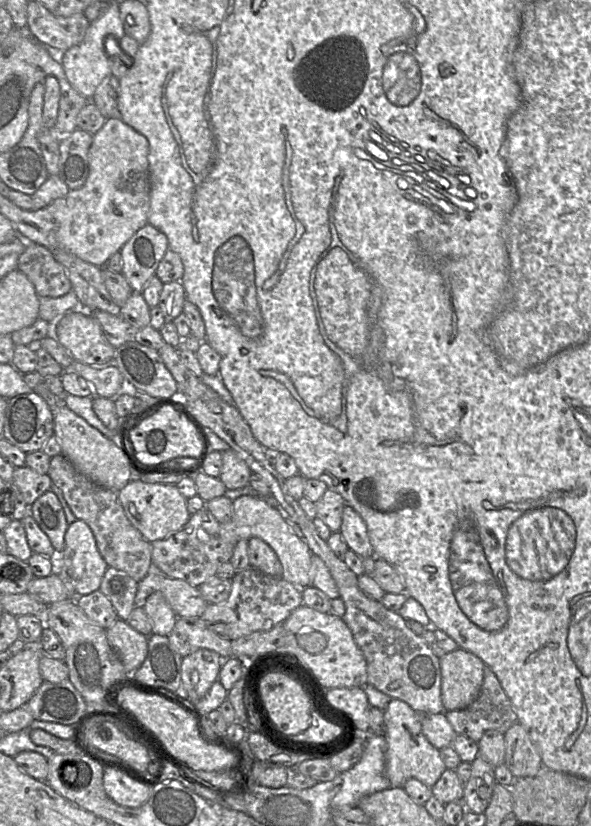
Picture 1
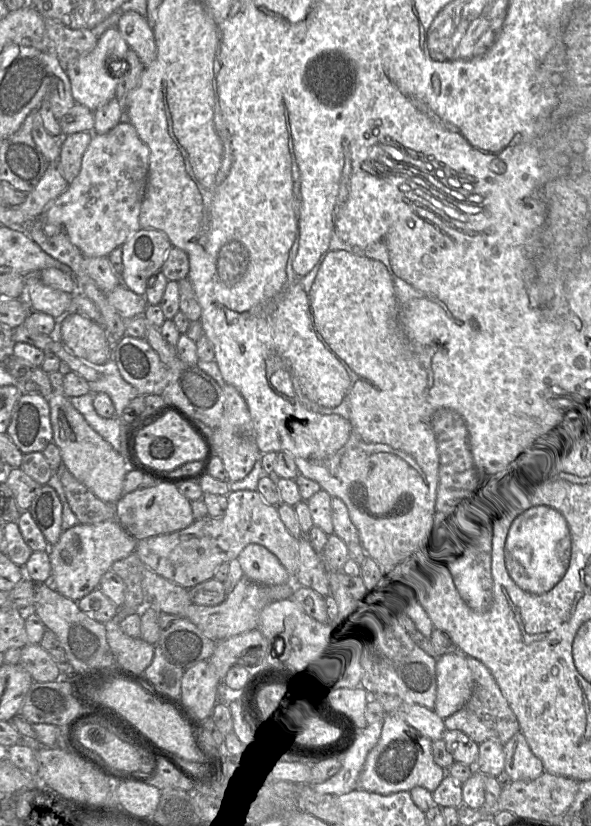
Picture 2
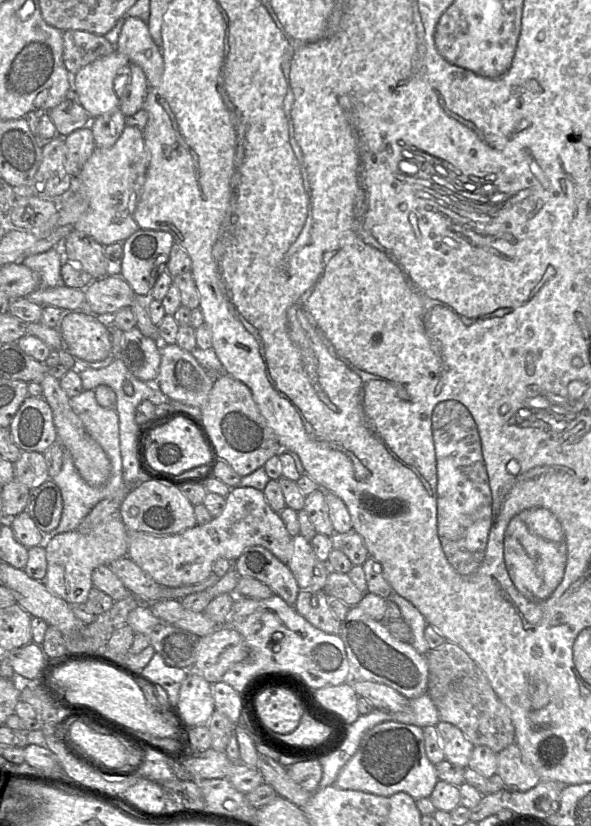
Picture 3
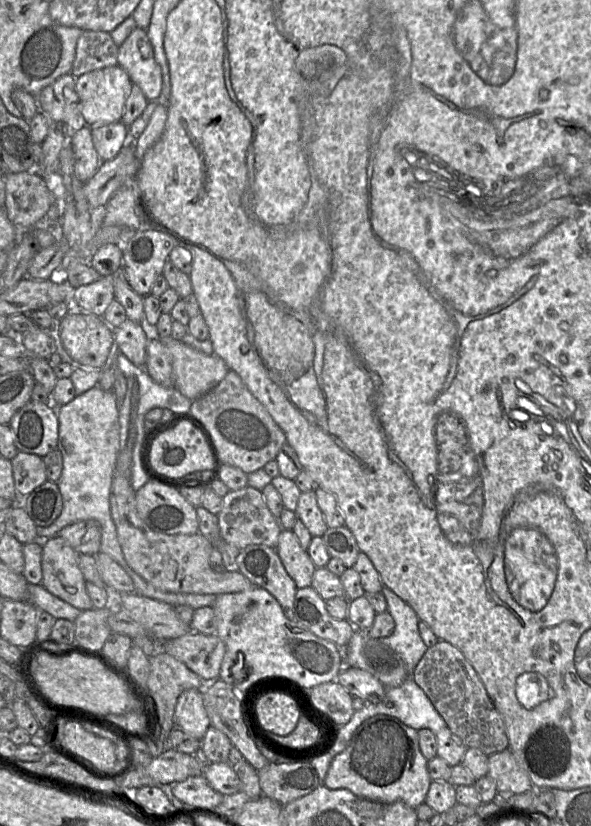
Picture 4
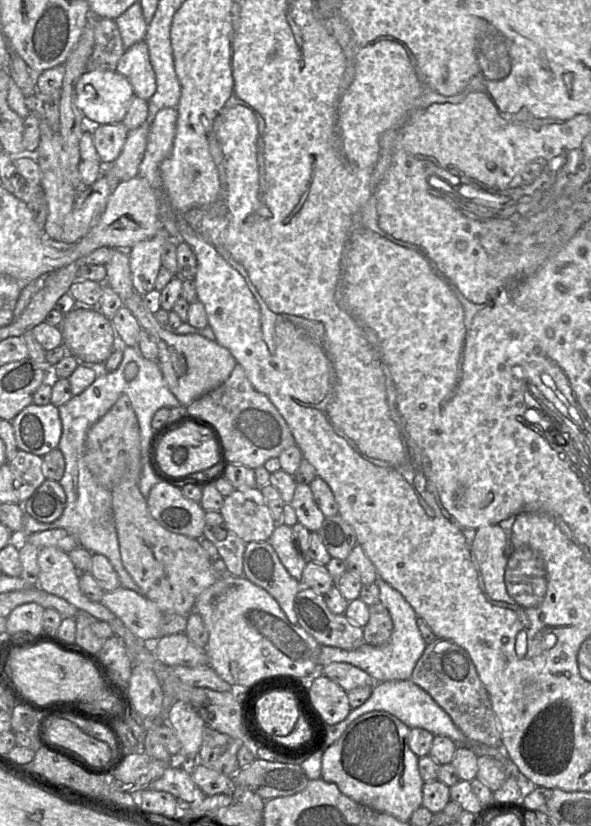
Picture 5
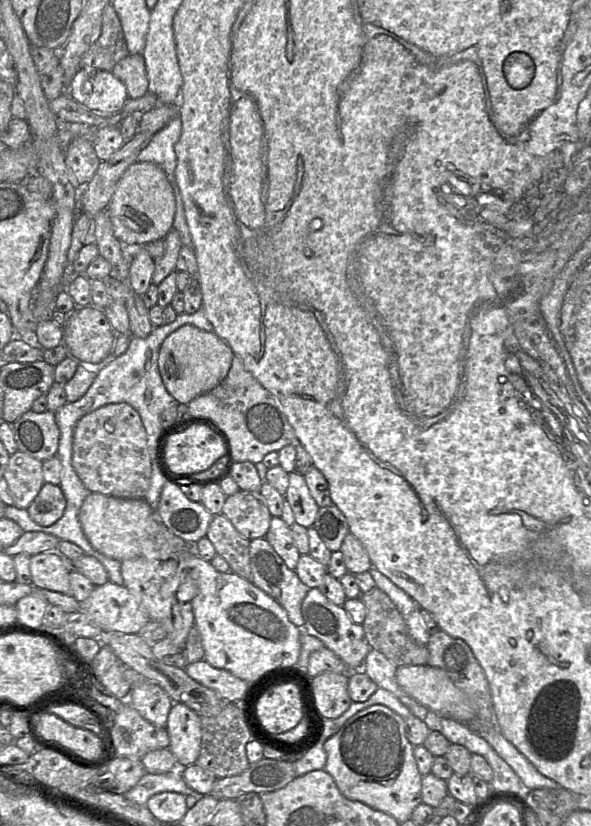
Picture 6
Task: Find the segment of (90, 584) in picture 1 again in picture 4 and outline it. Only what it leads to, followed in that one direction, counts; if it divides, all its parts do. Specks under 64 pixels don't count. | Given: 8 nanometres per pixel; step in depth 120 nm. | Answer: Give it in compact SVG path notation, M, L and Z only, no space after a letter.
M61 537L42 542L42 585L53 595L84 611L94 609L79 567L80 554Z

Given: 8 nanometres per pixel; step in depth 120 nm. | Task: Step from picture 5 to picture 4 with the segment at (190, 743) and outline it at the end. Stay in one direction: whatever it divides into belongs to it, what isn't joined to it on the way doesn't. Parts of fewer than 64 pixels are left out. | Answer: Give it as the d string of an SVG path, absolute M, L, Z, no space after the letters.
M192 688L180 694L175 707L175 725L190 736L203 739L210 726L203 704L203 689Z

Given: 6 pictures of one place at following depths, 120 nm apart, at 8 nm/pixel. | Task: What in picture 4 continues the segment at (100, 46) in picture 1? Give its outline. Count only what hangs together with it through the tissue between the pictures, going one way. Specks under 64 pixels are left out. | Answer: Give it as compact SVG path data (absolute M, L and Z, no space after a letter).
M118 65L94 70L76 78L75 89L81 111L81 122L89 127L119 122L131 87L132 81L129 75Z

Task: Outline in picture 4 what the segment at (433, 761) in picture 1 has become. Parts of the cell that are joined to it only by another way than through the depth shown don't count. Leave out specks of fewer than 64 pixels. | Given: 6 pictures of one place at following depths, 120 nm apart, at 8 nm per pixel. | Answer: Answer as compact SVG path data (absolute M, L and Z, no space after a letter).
M376 714L365 719L355 729L346 747L334 756L323 784L329 789L348 789L358 797L372 801L403 801L416 808L425 802L432 782L427 762L419 747L418 730L396 717Z

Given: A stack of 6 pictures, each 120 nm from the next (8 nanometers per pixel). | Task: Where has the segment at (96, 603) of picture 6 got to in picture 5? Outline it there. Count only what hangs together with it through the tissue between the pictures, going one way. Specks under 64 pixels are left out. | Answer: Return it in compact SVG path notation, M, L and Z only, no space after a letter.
M120 586L105 592L100 603L144 642L155 642L161 637L160 622L164 613L141 593Z

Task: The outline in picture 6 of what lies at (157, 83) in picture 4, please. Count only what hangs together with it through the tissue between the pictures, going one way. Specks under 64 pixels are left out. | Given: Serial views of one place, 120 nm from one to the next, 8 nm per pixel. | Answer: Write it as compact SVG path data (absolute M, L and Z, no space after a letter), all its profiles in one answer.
M129 54L114 66L112 73L124 83L129 98L138 99L148 92L148 77L143 55Z

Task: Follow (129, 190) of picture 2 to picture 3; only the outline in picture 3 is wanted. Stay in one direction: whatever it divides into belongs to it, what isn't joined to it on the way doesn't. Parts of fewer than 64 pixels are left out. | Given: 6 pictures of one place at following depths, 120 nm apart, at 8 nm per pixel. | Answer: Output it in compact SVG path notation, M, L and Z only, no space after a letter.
M126 125L116 143L110 148L96 147L81 172L72 177L69 192L85 191L89 199L88 210L75 222L73 229L92 237L104 247L123 243L140 229L134 219L134 213L145 182L147 167L148 149L145 146L143 133L137 127Z

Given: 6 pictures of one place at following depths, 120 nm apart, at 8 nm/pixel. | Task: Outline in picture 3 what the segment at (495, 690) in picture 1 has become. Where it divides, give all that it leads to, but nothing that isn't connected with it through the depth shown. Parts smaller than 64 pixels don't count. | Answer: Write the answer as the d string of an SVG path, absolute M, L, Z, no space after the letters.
M445 641L426 654L428 663L427 692L436 705L440 721L458 727L474 746L487 746L498 753L515 742L515 728L508 708L494 692L489 679L479 665L457 644Z

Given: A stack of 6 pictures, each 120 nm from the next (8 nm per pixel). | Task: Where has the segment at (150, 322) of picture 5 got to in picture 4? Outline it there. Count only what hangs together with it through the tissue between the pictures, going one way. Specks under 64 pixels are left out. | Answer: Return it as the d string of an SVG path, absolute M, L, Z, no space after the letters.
M172 336L160 340L172 358L174 387L191 400L214 388L229 371L216 354L206 355Z

